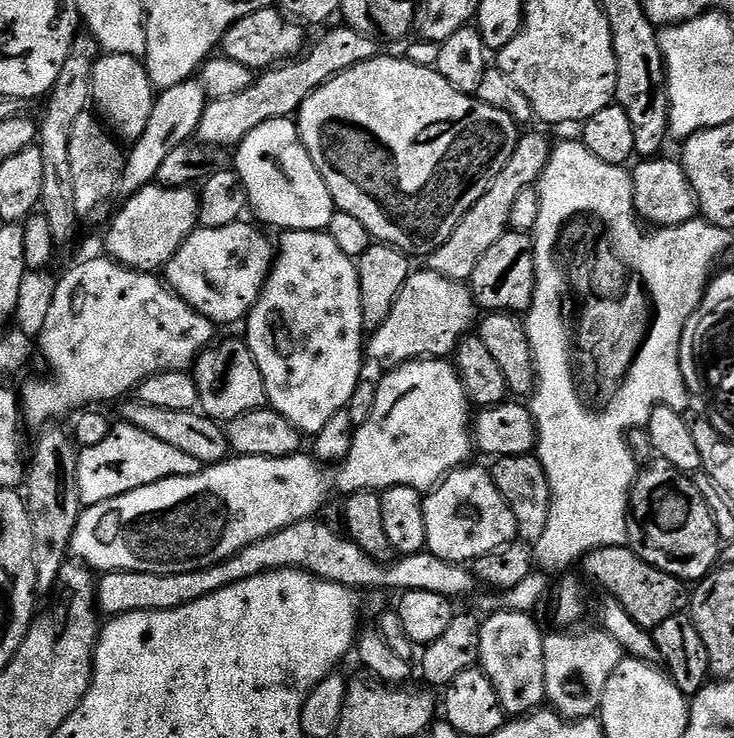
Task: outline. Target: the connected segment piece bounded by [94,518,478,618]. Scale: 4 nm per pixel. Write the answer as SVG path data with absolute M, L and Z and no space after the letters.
M315 519L299 520L253 544L247 544L228 560L218 560L208 568L186 574L146 574L145 572L106 572L95 581L94 604L105 617L115 618L127 612L157 612L186 606L206 594L214 594L234 582L254 578L263 572L279 568L298 568L318 580L329 580L343 588L389 588L395 594L426 590L430 594L457 598L477 591L478 585L471 571L462 564L450 564L425 550L412 556L400 556L391 562L379 562L368 556L348 539L347 535L330 530Z

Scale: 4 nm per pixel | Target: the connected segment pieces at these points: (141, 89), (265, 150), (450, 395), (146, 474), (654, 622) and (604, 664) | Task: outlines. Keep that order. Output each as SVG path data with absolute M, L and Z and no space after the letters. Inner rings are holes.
M110 52L99 58L101 60L97 59L92 65L92 104L99 119L121 141L135 142L142 138L142 130L146 130L146 122L150 122L154 89L148 71L135 56Z
M291 119L262 122L262 126L250 130L235 149L234 171L244 187L247 207L256 211L255 219L261 225L273 224L276 230L290 232L327 229L334 211L332 195L304 149L297 125Z
M421 358L419 360L410 360L407 364L401 364L393 367L392 372L384 381L376 384L376 397L374 398L374 410L370 410L370 418L364 424L355 429L352 445L348 450L348 455L339 461L336 472L336 484L344 491L344 494L353 492L371 492L373 490L383 490L385 488L397 488L406 486L417 490L431 490L444 479L448 473L456 468L463 468L469 463L468 455L473 455L474 445L470 435L470 405L468 396L464 393L464 387L460 382L460 376L457 375L455 367L444 358Z
M120 422L117 428L115 425L108 436L102 438L102 442L98 442L98 446L85 448L77 455L76 493L81 505L101 504L110 498L138 490L142 486L150 486L171 476L193 476L201 471L200 463L182 454L182 450L174 450L174 446L166 446L166 442L158 442L158 438L127 422Z
M627 546L618 548L598 548L583 557L584 572L596 584L601 584L603 591L612 596L626 610L626 614L634 619L644 629L657 628L666 618L677 615L680 608L685 607L685 585L674 579L670 574L660 572L654 566L642 562Z
M600 626L594 628L584 628L581 632L572 632L576 630L556 630L560 632L548 632L544 638L544 699L550 705L551 711L556 715L563 717L565 720L586 720L597 715L600 707L600 699L602 698L602 690L606 686L606 682L610 678L610 674L614 674L614 670L620 665L622 659L622 651L614 638L610 638L610 634L604 632Z

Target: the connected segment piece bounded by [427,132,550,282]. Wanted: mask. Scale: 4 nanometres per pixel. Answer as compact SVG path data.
M536 132L529 136L521 135L510 158L504 163L504 168L492 179L486 194L482 194L482 198L478 198L478 202L474 202L471 210L460 219L447 242L435 248L427 257L427 267L447 280L471 281L474 266L478 266L478 258L482 258L482 254L486 254L486 250L490 250L490 246L494 246L494 242L498 242L498 238L509 231L514 198L518 198L524 188L539 181L549 151L550 143L546 137Z

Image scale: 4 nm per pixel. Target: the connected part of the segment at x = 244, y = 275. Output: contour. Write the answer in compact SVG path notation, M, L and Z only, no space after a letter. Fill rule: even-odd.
M237 222L221 228L197 227L184 240L184 244L177 250L166 265L166 284L172 292L184 300L189 307L198 314L205 316L217 326L236 324L247 317L250 309L256 305L261 289L270 271L270 252L268 256L268 242L261 229L255 223L244 224Z

